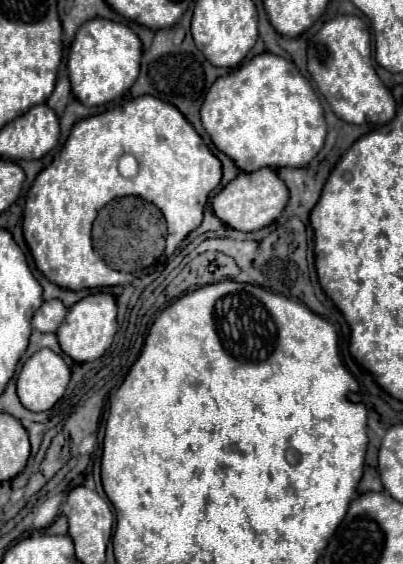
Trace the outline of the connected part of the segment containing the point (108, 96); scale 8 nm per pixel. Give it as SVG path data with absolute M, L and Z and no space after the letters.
M100 17L86 21L78 29L68 53L68 77L74 97L86 107L96 107L112 101L120 93L128 91L136 81L140 71L140 57L140 39L128 25Z

